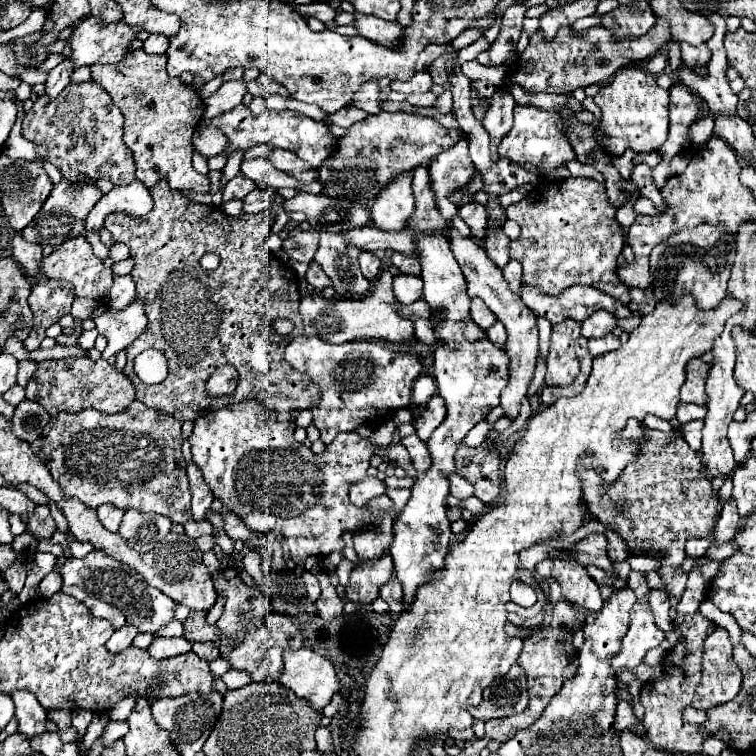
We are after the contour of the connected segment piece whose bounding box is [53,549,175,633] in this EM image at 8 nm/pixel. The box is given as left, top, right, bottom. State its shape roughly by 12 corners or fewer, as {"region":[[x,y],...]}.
{"region":[[99,549],[53,571],[115,629],[157,633],[173,599]]}

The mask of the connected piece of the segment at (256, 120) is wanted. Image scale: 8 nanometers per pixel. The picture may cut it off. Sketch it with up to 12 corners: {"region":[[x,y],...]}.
{"region":[[247,105],[201,125],[229,137],[225,155],[273,143],[313,169],[335,151],[325,123]]}

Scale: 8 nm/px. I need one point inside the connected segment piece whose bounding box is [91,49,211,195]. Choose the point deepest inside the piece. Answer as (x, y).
(161, 114)

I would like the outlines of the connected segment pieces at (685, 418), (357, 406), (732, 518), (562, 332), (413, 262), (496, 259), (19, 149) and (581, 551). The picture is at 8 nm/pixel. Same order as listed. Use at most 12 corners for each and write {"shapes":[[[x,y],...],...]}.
{"shapes":[[[679,403],[677,421],[681,425],[703,419],[705,407]],[[295,337],[320,439],[411,403],[421,359],[385,341]],[[729,499],[715,527],[715,543],[731,541],[737,533],[737,505]],[[559,323],[547,357],[547,385],[569,385],[579,371],[581,327]],[[393,253],[391,261],[401,273],[421,273],[415,257]],[[488,220],[485,251],[503,269],[509,261],[509,237],[503,222]],[[15,100],[17,120],[3,153],[11,159],[33,161],[37,147],[33,141],[21,137],[25,114],[22,101]],[[589,535],[573,547],[581,565],[613,573],[605,535]]]}

